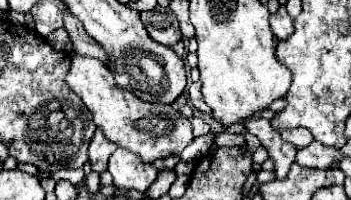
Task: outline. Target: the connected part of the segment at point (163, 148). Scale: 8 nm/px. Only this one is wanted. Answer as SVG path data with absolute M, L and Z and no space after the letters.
M74 54L64 80L82 98L94 116L94 124L104 132L104 136L120 148L142 156L142 160L154 162L170 154L180 154L192 142L192 124L188 118L178 114L168 104L150 104L140 100L130 90L118 88L112 72L96 58Z

